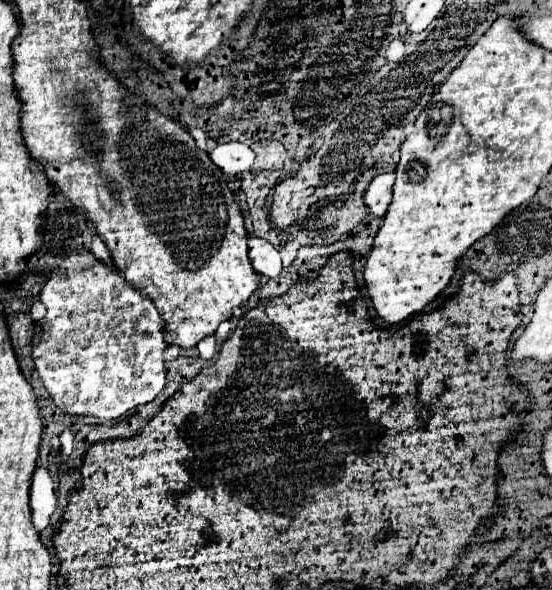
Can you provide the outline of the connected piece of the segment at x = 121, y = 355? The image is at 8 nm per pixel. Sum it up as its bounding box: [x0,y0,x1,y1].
[32,251,164,419]

